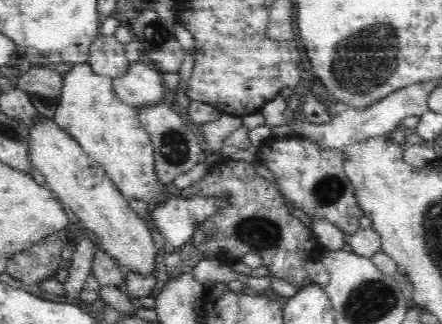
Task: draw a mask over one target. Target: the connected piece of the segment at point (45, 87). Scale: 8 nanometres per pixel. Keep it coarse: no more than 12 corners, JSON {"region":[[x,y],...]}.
{"region":[[31,65],[17,83],[29,95],[56,103],[62,70]]}

